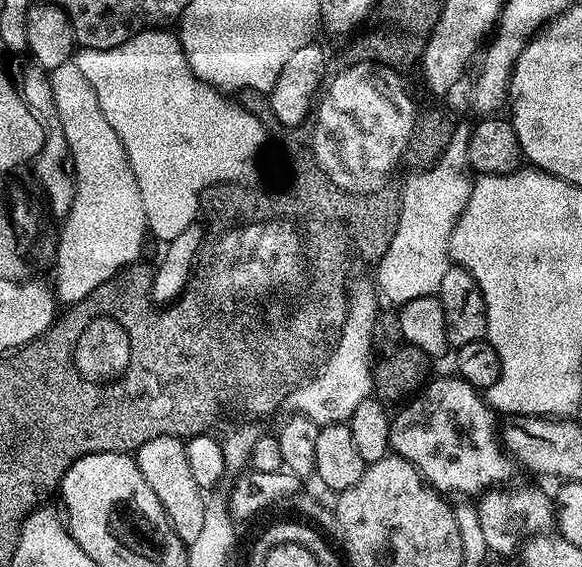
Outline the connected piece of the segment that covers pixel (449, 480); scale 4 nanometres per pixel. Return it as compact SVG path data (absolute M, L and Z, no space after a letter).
M459 376L451 377L433 377L415 397L405 401L397 409L401 409L397 414L395 411L391 415L390 450L391 453L408 461L433 490L445 496L453 496L452 494L480 496L507 483L504 481L511 476L514 462L502 441L498 426L496 430L497 415L488 405L485 395Z

